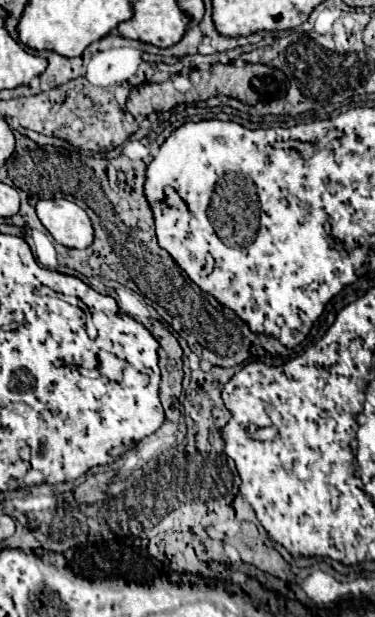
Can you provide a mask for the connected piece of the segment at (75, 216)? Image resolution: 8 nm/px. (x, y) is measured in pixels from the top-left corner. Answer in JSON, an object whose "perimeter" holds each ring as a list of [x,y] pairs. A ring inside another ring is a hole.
{"perimeter":[[[40,199],[36,203],[36,215],[60,245],[84,249],[92,243],[92,223],[76,203],[66,199]]]}

